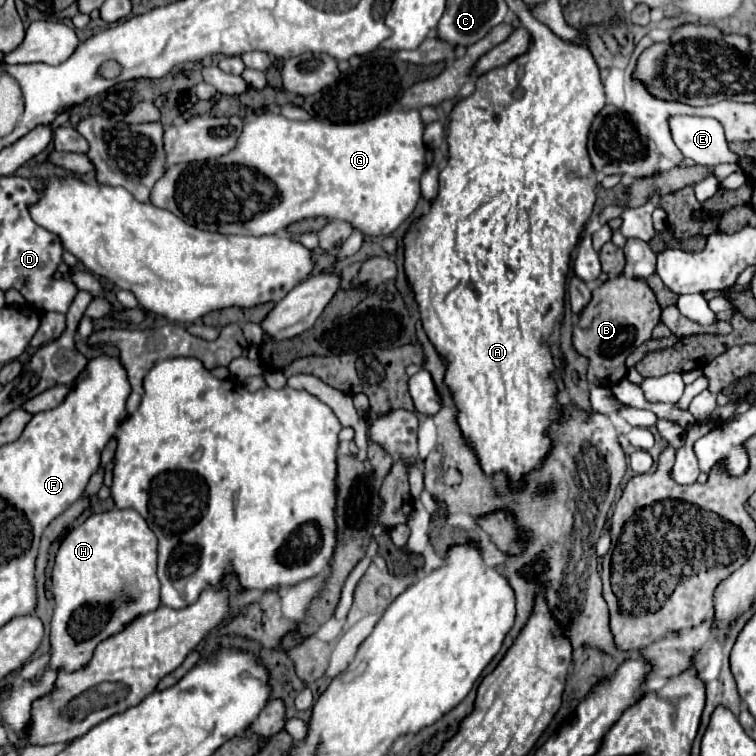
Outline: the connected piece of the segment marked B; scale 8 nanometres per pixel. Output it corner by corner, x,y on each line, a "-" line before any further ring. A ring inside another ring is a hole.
615,276
599,284
591,292
591,302
579,314
579,322
573,326
573,346
589,360
587,380
595,386
615,386
627,376
625,360
651,338
651,330
657,326
661,308
655,300
653,290
645,280
627,276

